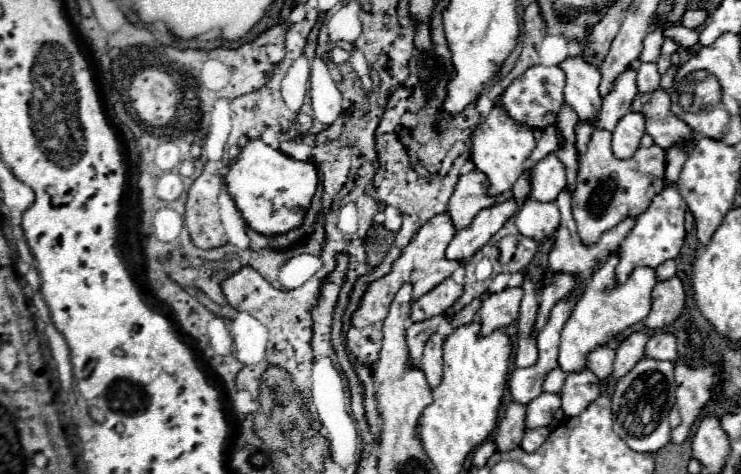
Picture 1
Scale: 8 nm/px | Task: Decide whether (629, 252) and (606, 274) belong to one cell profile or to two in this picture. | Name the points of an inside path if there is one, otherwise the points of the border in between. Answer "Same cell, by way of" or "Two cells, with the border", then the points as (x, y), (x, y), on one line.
Two cells, with the border (614, 253), (620, 254), (620, 263), (616, 268), (618, 282), (625, 282), (632, 273), (632, 270), (638, 266), (649, 266), (656, 269)

